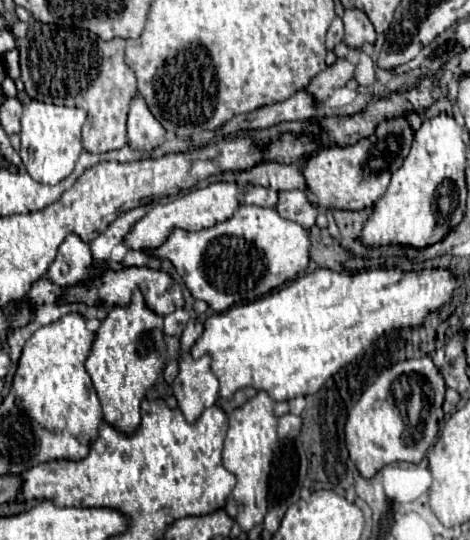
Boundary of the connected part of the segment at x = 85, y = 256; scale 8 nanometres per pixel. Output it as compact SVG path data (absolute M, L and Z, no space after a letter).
M68 234L60 244L54 262L50 264L46 276L58 286L74 286L82 282L92 266L90 244L78 234Z

